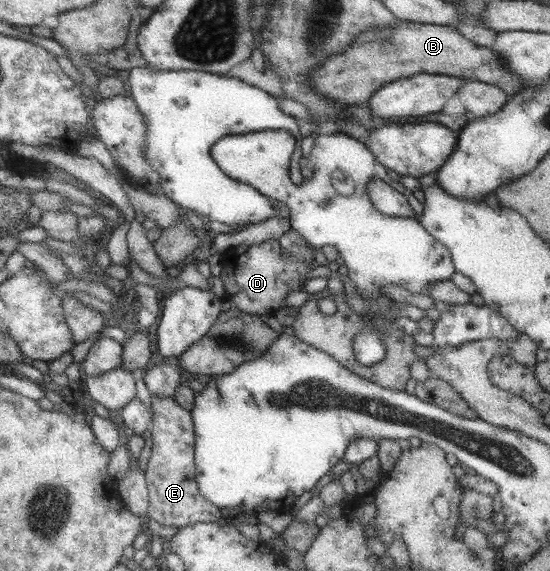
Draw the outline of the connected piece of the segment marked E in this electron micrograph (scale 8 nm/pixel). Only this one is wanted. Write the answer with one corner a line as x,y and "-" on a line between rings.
172,396
150,397
153,415
151,420
151,441
152,449
144,470
144,478
147,486
148,505
146,517
153,519
159,525
165,527
185,527
194,523
211,523
219,519
219,508
210,504
204,497
201,497
197,483
195,483
194,465
194,426
189,410
182,408
175,402

